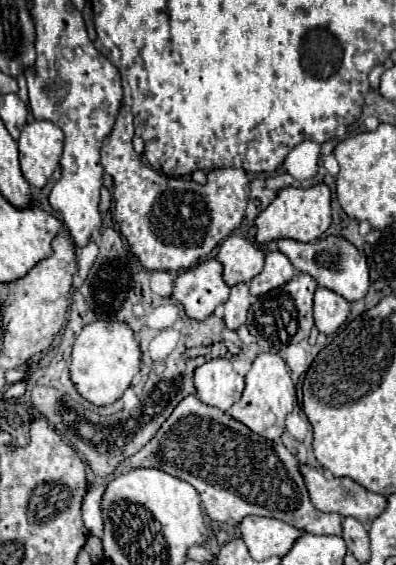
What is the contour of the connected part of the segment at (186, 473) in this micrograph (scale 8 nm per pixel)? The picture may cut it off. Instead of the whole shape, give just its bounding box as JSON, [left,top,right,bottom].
[123,396,341,534]

